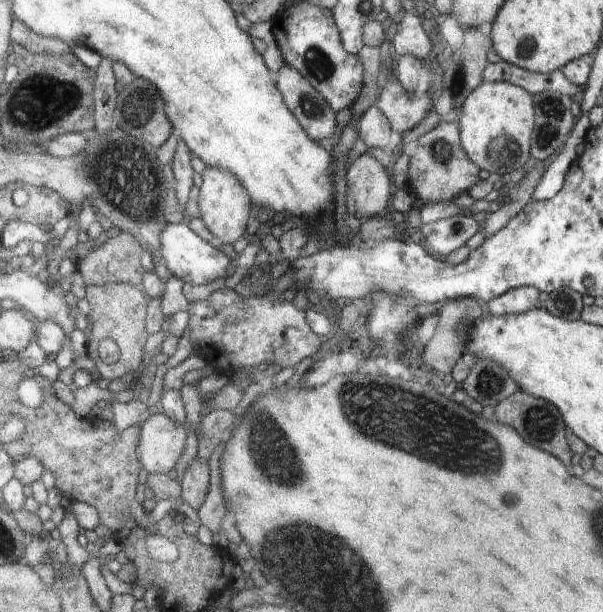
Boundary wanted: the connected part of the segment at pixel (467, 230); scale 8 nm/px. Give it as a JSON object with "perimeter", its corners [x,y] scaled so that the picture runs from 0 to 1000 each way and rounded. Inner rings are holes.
{"perimeter":[[[753,351],[718,364],[701,366],[693,376],[703,384],[706,399],[726,412],[730,418],[741,418],[793,379],[796,366],[774,351]]]}

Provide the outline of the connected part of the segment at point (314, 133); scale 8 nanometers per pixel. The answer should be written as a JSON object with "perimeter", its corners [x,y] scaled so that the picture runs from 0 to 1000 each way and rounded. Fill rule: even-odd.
{"perimeter":[[[471,105],[458,123],[469,163],[502,206],[504,216],[531,232],[557,212],[557,186],[549,172],[491,111]]]}

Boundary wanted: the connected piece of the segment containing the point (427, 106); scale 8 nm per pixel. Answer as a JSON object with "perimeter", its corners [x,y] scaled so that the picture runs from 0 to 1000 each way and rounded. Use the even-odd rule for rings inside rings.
{"perimeter":[[[650,109],[643,113],[637,142],[630,147],[622,172],[643,193],[650,212],[670,219],[718,180],[716,150],[710,147],[695,158],[687,152],[677,154],[667,144],[657,114],[653,116]]]}

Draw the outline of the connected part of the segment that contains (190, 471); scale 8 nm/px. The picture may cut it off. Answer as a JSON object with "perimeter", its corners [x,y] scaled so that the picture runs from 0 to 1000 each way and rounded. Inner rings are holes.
{"perimeter":[[[325,748],[312,761],[303,786],[303,815],[320,830],[335,827],[347,799],[347,760]]]}

